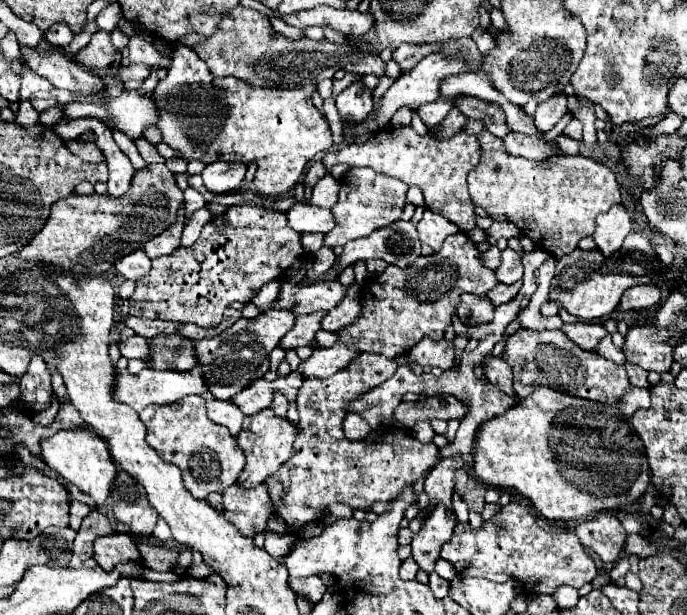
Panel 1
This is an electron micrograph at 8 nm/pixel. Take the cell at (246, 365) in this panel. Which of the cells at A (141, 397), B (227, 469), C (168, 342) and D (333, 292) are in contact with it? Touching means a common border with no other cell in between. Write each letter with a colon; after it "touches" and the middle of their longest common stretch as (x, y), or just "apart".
A: touches (205, 374)
B: apart
C: touches (196, 354)
D: touches (288, 308)

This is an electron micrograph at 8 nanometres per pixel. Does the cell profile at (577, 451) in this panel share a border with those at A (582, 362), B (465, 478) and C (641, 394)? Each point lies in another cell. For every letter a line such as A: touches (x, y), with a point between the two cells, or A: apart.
A: touches (567, 394)
B: touches (476, 478)
C: touches (622, 412)

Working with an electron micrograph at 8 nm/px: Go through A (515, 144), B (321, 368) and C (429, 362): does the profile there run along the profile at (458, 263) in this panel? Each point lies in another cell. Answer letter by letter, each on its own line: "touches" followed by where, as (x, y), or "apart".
A: apart
B: touches (349, 345)
C: touches (419, 340)

